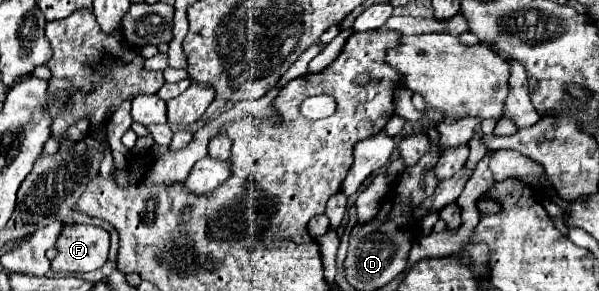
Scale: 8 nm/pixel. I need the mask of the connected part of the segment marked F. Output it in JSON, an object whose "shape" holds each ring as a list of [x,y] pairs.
{"shape":[[[63,225],[53,247],[57,249],[53,271],[87,273],[105,265],[109,233],[93,225]]]}

